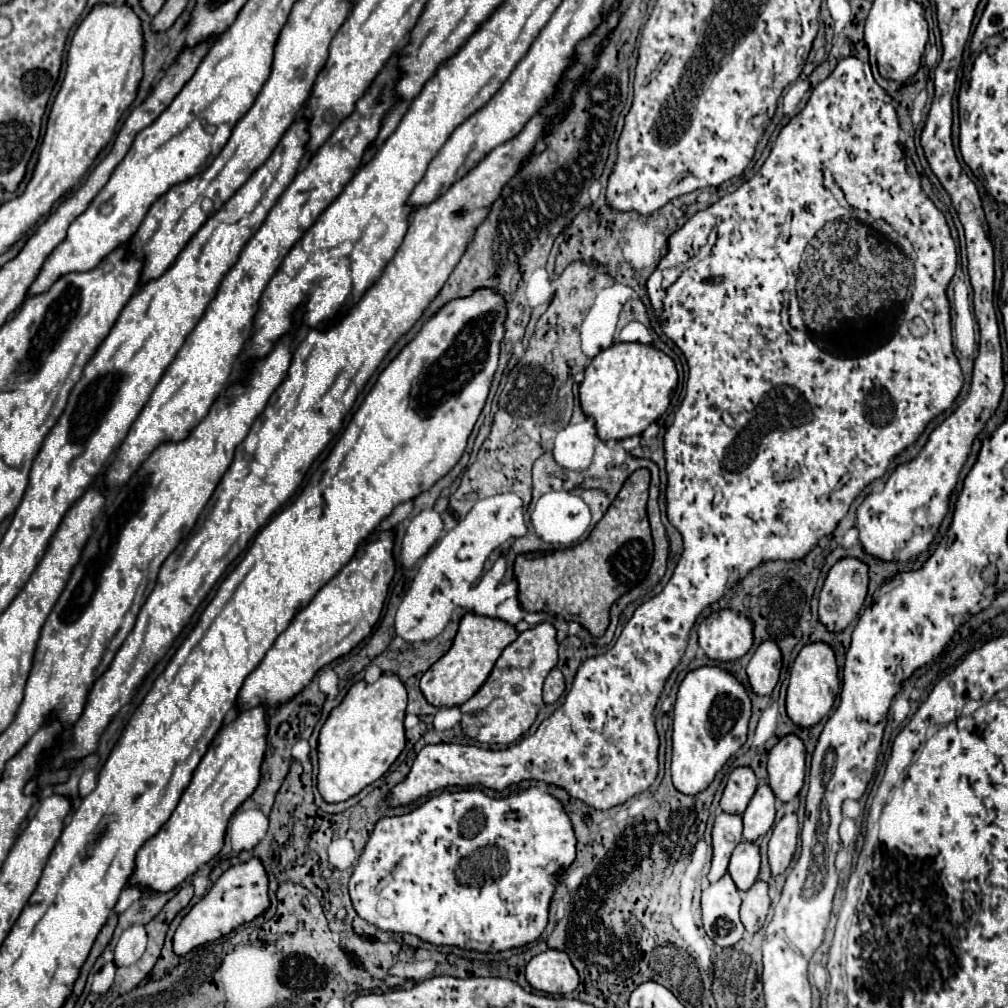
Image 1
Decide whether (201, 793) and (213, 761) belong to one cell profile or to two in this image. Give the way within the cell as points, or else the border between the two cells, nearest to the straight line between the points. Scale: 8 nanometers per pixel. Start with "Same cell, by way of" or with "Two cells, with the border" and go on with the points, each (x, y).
Same cell, by way of (201, 775)

